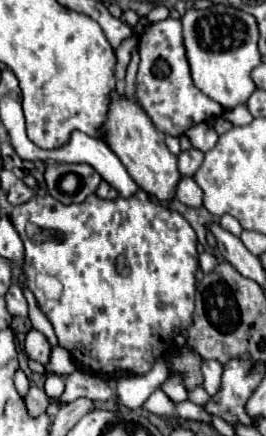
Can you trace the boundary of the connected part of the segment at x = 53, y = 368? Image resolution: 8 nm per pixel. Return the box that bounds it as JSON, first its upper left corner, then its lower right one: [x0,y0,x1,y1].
[45,346,75,376]

